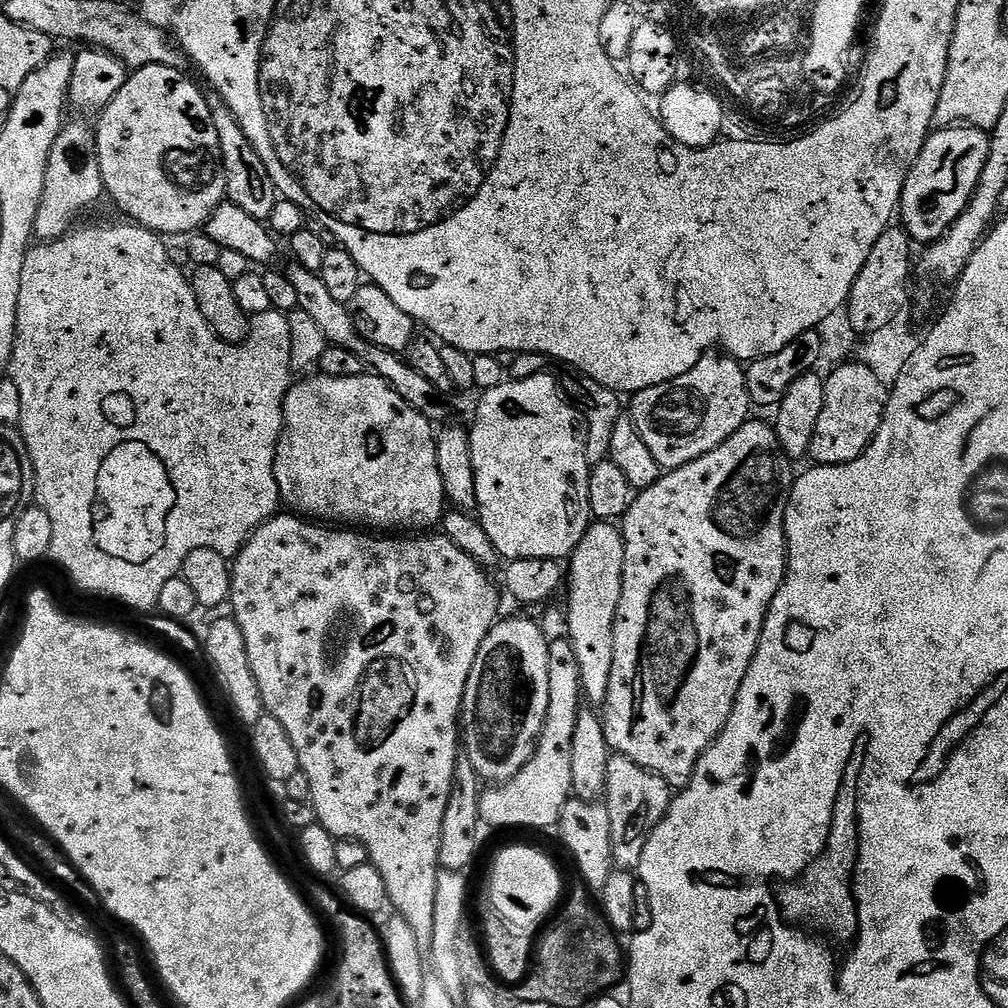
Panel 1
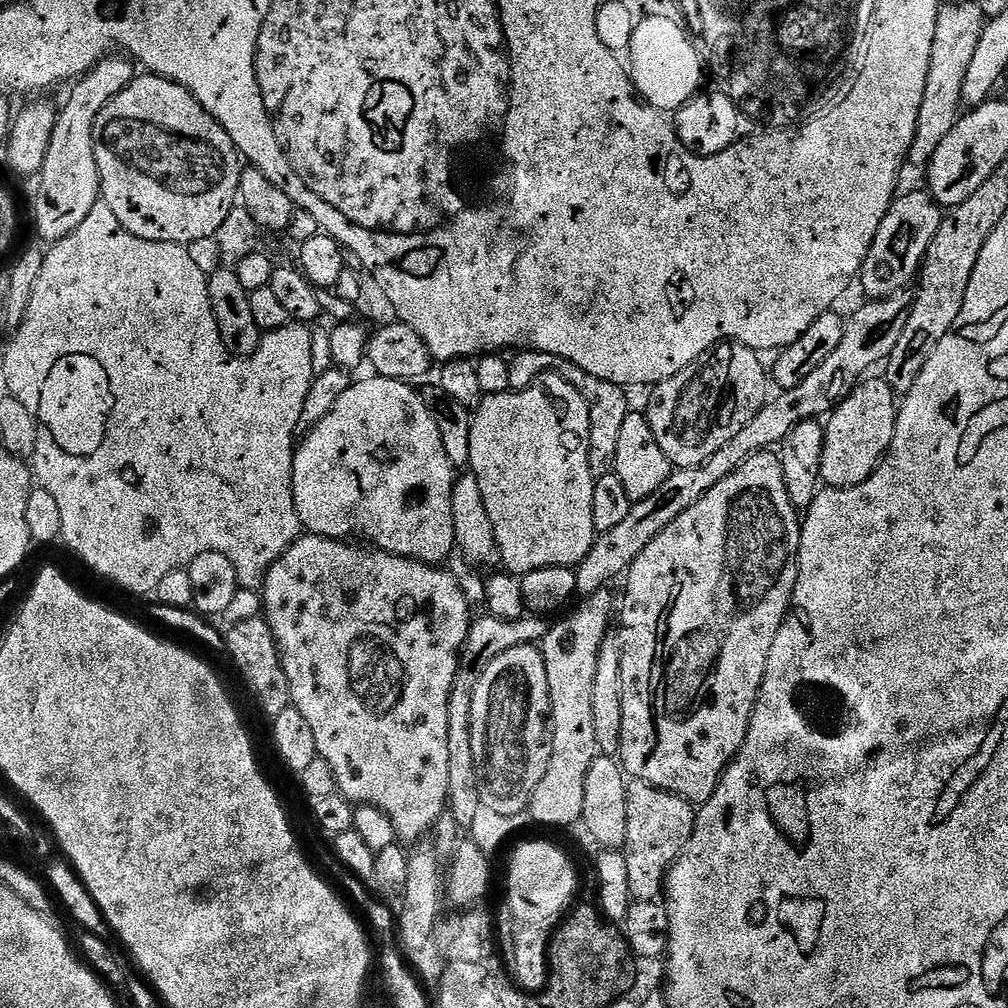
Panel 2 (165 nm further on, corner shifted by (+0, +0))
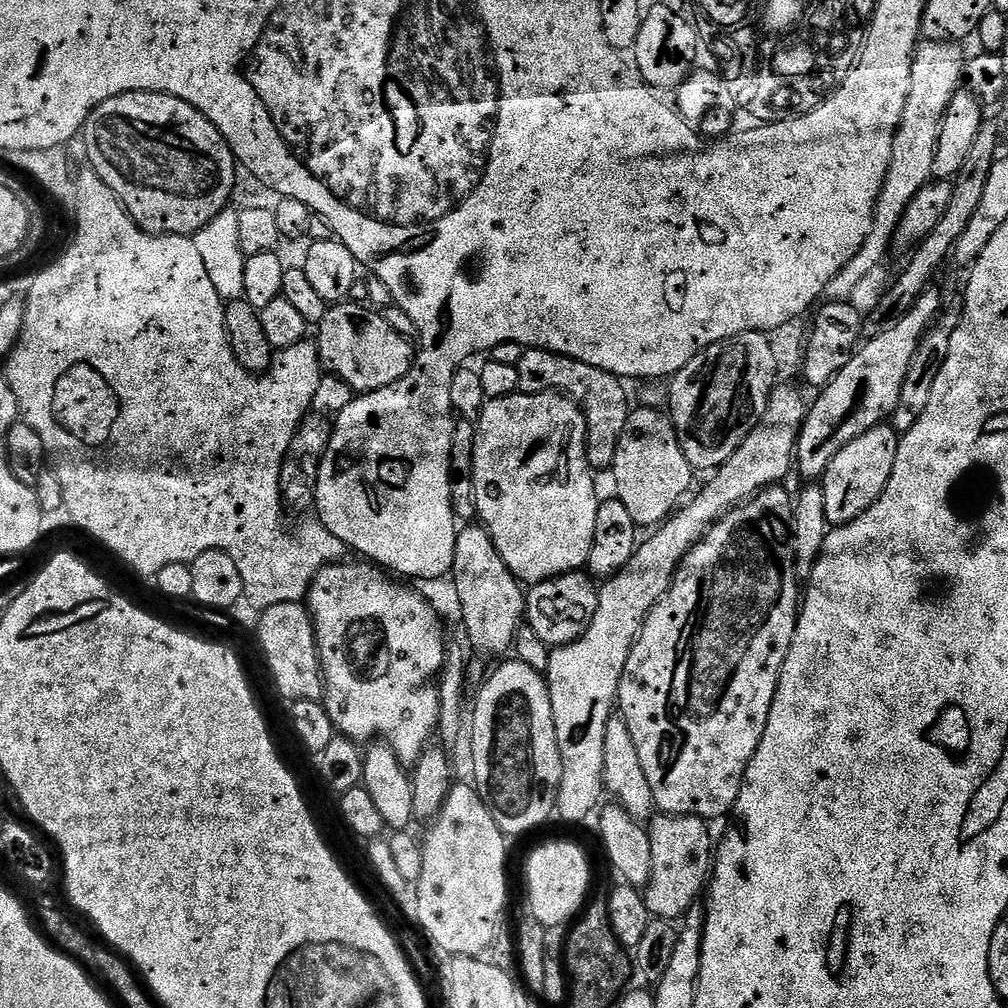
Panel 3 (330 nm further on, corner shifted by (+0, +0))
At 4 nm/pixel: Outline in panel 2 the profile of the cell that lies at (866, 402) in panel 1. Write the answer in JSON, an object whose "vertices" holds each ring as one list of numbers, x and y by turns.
{"vertices":[[865,379,849,396,832,409,824,424,824,449,820,479,830,488,858,486,874,474,883,460,890,442,894,442,898,397,887,379]]}

